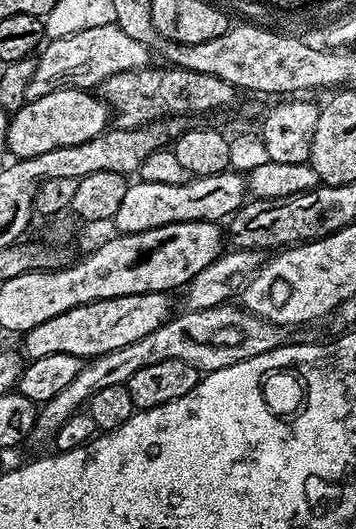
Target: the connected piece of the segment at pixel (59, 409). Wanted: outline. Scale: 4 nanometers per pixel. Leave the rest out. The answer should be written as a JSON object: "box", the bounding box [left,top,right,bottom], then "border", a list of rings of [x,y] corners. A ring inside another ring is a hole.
{"box":[31,303,285,442],"border":[[[225,303],[213,309],[177,312],[168,318],[166,324],[158,327],[158,331],[142,335],[138,343],[130,343],[130,347],[115,349],[81,364],[74,380],[63,391],[58,391],[54,399],[39,406],[31,440],[51,442],[58,427],[62,427],[62,423],[66,423],[70,415],[81,412],[97,391],[115,385],[127,385],[130,375],[134,375],[134,371],[142,371],[142,367],[151,367],[153,363],[166,363],[166,359],[182,359],[182,363],[190,363],[190,367],[204,373],[213,373],[222,367],[230,367],[234,363],[242,363],[246,359],[254,359],[258,355],[274,351],[285,344],[284,333],[285,326],[264,321],[236,303]]]}

